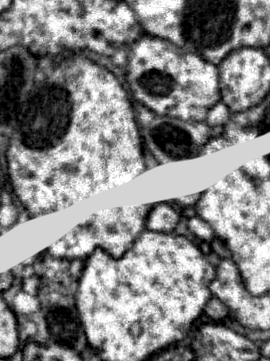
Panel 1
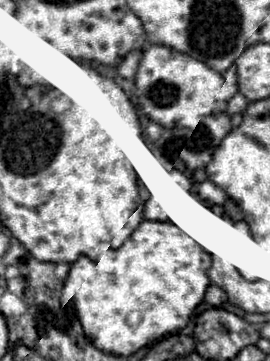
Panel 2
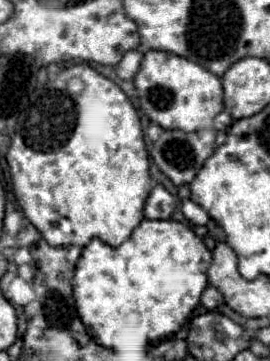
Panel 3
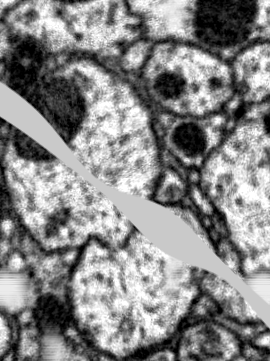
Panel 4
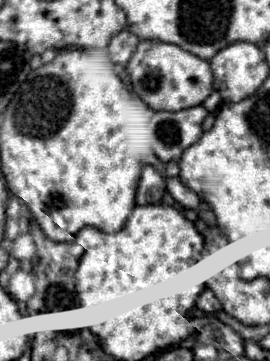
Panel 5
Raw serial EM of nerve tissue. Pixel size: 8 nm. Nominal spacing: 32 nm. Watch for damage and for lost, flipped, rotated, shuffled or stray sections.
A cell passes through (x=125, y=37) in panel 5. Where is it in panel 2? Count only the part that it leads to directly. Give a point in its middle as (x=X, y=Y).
(x=128, y=68)

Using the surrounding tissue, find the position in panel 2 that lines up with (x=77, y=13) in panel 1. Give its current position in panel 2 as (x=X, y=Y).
(x=84, y=26)

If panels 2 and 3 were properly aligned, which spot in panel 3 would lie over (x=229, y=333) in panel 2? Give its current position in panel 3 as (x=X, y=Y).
(x=224, y=339)

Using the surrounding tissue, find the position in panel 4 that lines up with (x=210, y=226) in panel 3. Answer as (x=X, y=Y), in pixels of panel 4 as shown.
(x=214, y=220)

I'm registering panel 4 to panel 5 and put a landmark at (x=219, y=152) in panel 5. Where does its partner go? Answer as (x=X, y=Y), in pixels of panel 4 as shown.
(x=235, y=158)

